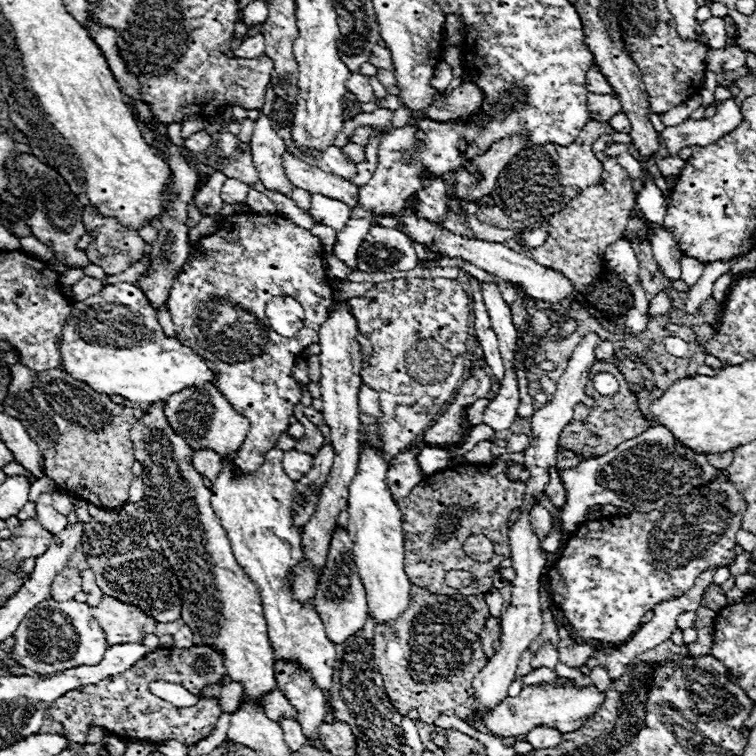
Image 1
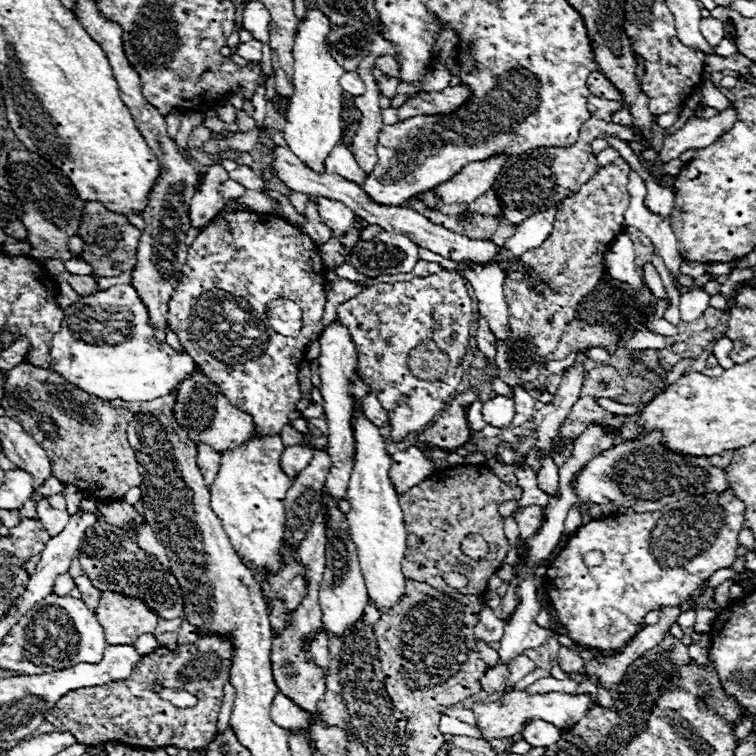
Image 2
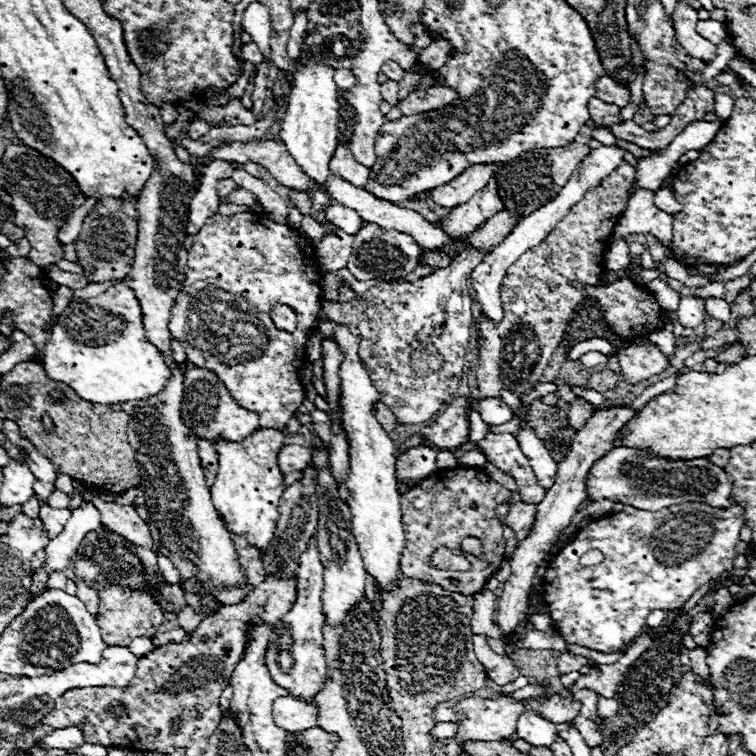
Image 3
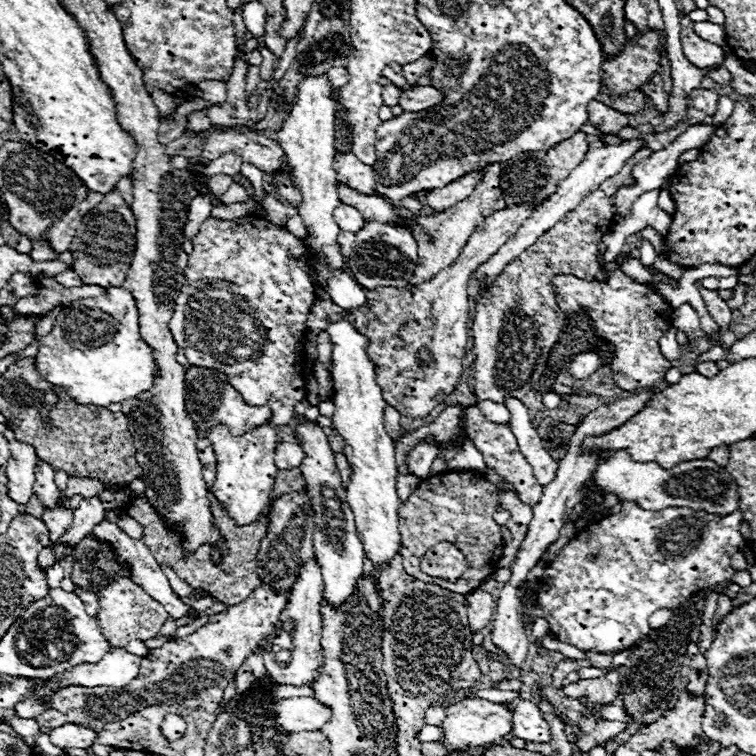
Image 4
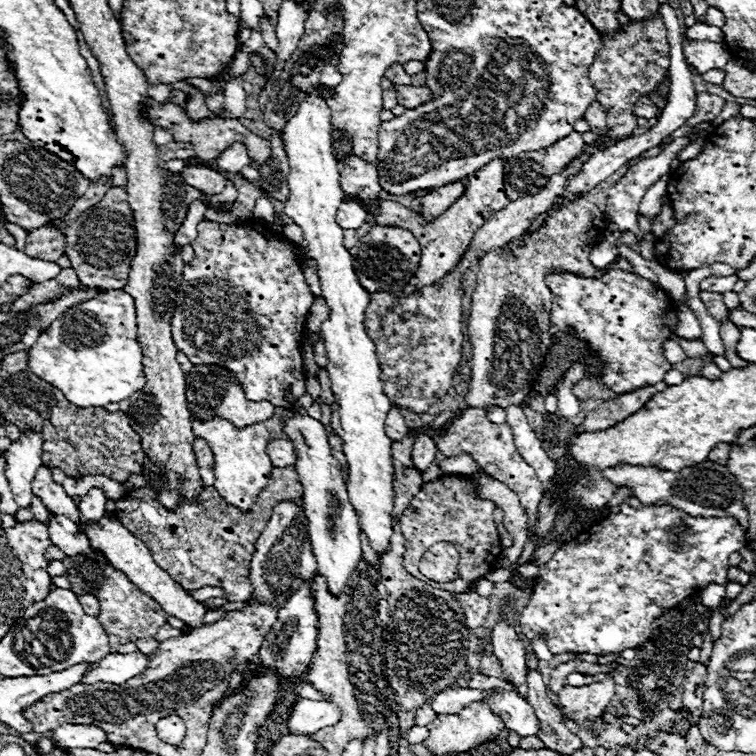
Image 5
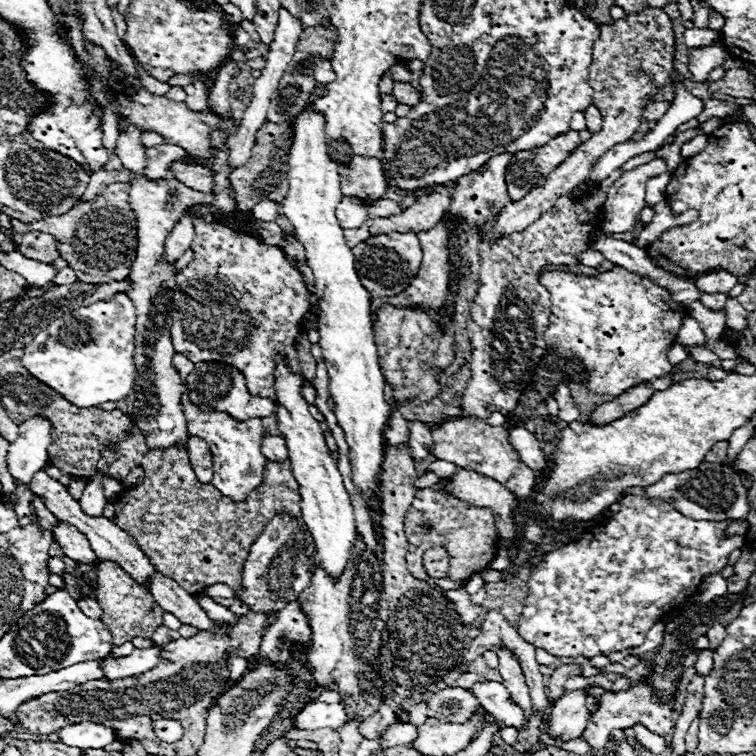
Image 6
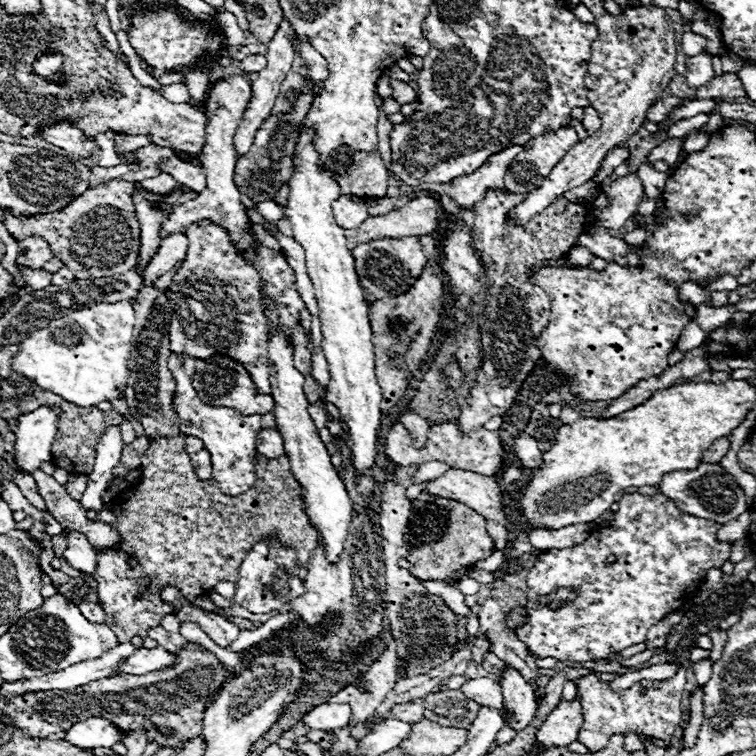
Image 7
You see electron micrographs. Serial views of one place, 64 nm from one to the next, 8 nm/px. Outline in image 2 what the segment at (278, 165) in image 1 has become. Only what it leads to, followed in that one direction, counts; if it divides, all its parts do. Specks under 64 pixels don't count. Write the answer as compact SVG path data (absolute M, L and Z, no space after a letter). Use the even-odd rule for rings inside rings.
M258 86L252 94L252 106L254 106L254 120L258 126L264 126L266 116L266 86Z

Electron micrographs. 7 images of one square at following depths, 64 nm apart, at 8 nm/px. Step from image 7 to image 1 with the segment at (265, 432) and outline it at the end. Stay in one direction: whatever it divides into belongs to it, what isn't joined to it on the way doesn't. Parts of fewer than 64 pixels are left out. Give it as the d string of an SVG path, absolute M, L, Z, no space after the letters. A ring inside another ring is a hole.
M288 450L284 452L284 458L282 458L282 466L286 470L286 474L296 482L298 478L302 478L302 474L306 474L312 466L312 456L310 454L304 454L304 452L298 452L298 450Z

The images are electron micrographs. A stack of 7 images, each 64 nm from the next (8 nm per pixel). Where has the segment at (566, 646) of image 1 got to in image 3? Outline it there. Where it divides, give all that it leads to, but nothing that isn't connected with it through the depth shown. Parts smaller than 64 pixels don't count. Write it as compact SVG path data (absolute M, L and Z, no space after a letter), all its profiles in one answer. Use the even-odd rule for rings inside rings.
M562 652L556 668L558 668L558 676L562 676L562 674L568 674L568 672L578 672L582 666L588 666L588 660L584 656Z

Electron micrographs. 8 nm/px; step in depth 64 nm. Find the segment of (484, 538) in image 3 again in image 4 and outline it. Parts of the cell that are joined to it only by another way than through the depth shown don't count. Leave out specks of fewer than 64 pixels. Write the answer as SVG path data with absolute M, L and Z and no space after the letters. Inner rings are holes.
M442 472L422 480L418 490L400 506L400 520L398 520L398 530L402 534L400 554L406 574L426 584L436 584L458 594L468 594L474 588L478 588L480 582L496 570L494 562L502 558L504 542L502 542L500 526L492 518L496 508L498 508L496 486L484 480L482 474ZM436 542L452 542L470 562L470 568L454 584L440 578L430 578L420 570L420 560L424 552L432 548Z

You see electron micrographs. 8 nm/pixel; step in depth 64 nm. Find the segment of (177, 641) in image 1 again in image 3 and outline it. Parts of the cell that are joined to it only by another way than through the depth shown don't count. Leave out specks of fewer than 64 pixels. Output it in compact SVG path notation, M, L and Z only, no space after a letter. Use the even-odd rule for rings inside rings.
M186 606L186 608L177 615L177 618L180 628L184 628L184 630L188 630L188 632L194 632L194 628L206 618L206 614L196 614L190 606Z

